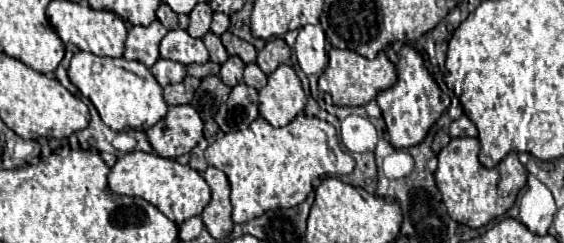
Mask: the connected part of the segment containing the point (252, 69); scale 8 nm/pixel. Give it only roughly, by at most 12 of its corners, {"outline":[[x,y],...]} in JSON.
{"outline":[[257,63],[245,67],[243,81],[259,91],[267,75]]}

